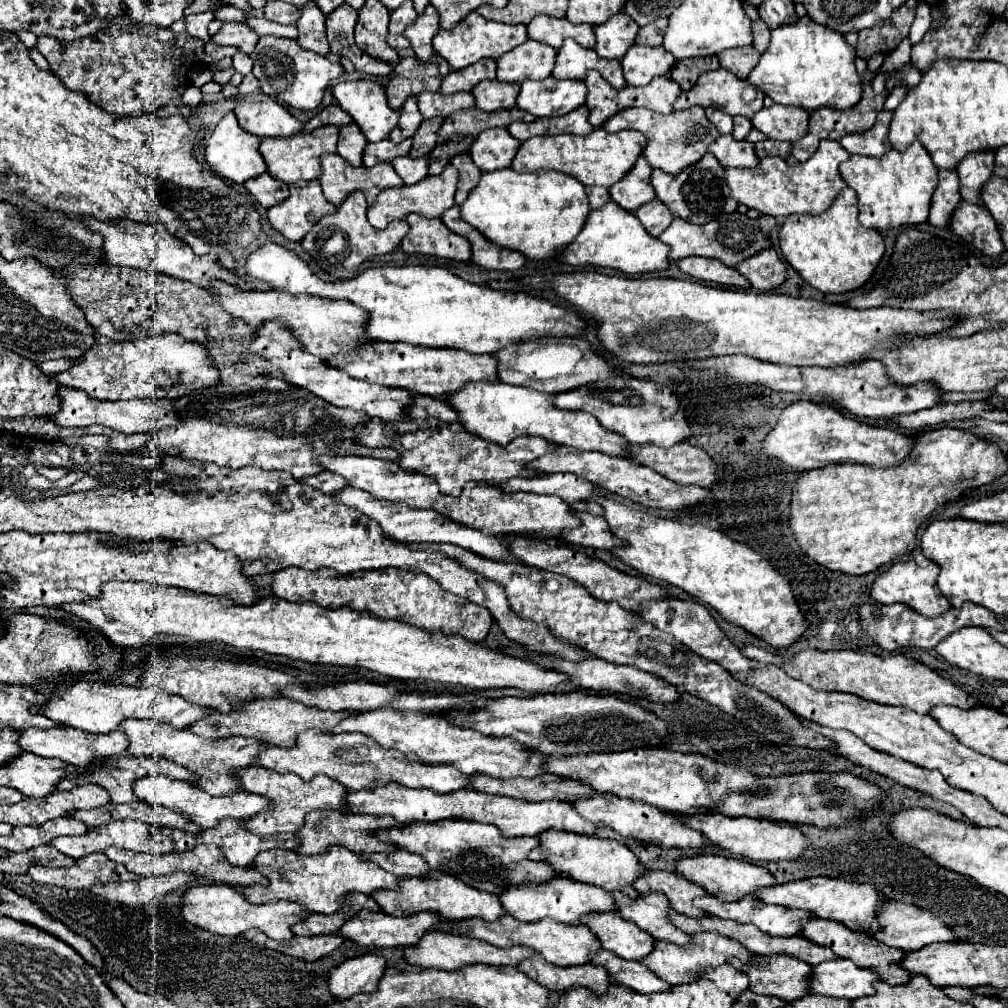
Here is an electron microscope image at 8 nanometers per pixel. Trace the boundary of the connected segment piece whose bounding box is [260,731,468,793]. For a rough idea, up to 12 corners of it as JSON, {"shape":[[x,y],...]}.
{"shape":[[304,731],[260,765],[350,791],[400,783],[450,793],[468,777],[408,761],[362,733]]}

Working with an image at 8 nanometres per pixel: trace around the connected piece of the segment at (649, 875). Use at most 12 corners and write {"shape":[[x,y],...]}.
{"shape":[[648,869],[632,885],[664,893],[688,917],[706,915],[692,903],[706,891],[676,873]]}

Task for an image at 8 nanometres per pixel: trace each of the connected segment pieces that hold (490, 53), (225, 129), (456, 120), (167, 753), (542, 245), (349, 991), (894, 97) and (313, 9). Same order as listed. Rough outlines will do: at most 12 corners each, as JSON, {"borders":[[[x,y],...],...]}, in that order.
{"borders":[[[470,13],[434,37],[452,69],[500,59],[528,39],[524,25]],[[228,113],[206,147],[210,169],[234,183],[266,173],[260,137]],[[478,107],[446,117],[440,141],[480,135],[484,129],[520,121],[518,107],[486,113]],[[122,721],[128,753],[166,757],[206,793],[238,791],[230,769],[268,745],[204,739],[162,721]],[[560,171],[482,173],[460,207],[492,243],[556,259],[588,219]],[[354,957],[330,971],[336,999],[372,993],[386,959]],[[898,86],[889,93],[884,110],[894,111],[904,100],[908,87]],[[316,3],[300,9],[298,43],[328,55],[324,13]]]}

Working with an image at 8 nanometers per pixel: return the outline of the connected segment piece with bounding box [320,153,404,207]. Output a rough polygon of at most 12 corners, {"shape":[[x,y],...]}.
{"shape":[[324,153],[320,183],[336,207],[362,191],[374,205],[380,189],[404,185],[390,163],[352,167]]}

